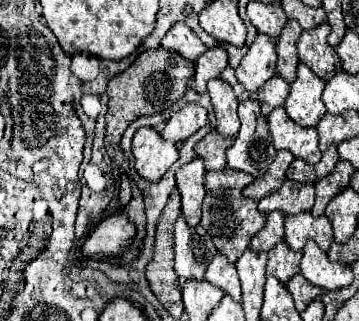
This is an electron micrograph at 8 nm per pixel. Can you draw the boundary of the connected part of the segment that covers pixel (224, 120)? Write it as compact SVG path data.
M211 79L207 83L207 93L211 95L215 117L217 117L217 131L223 137L233 137L239 131L239 117L237 117L237 97L229 83L223 79Z

